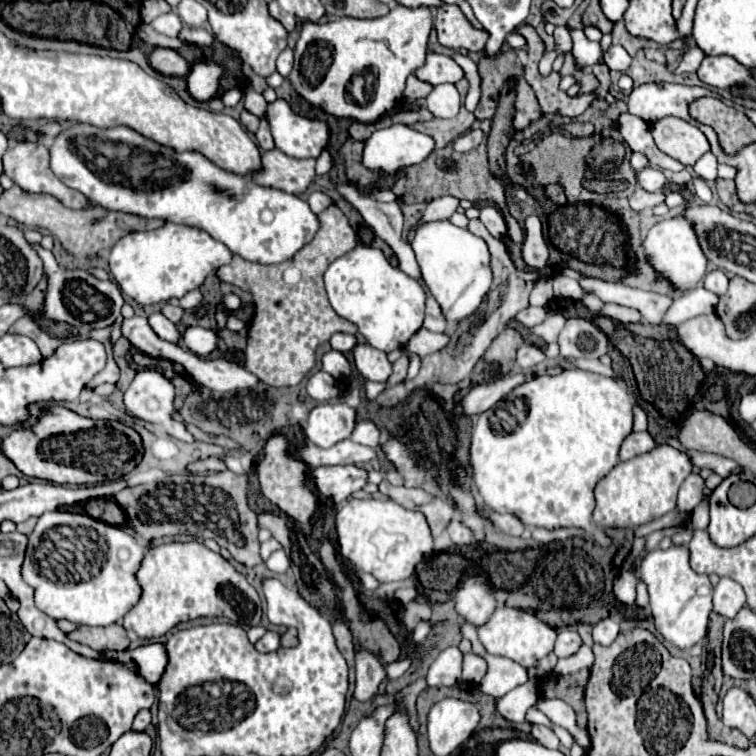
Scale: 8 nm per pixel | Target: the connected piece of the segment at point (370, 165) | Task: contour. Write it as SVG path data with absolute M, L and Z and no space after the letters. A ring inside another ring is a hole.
M390 125L374 131L364 141L362 163L370 171L396 173L398 169L422 163L432 151L434 141L430 141L428 135L408 125Z

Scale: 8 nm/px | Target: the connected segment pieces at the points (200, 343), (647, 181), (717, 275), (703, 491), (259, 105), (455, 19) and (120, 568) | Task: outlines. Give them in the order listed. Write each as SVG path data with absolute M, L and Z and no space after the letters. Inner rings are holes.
M188 327L182 335L182 341L190 351L206 357L216 349L218 333L210 331L210 329L204 329L204 327Z
M646 167L640 171L638 175L638 185L646 191L662 191L664 185L666 185L666 177L660 169L654 169L654 167Z
M714 269L710 273L706 273L704 277L704 287L712 293L716 293L718 297L722 297L728 291L728 275L720 269Z
M692 473L690 477L686 477L686 481L680 487L678 509L680 511L686 511L686 513L692 513L692 509L698 507L704 499L710 499L710 493L712 491L706 487L704 479L700 475Z
M250 83L244 85L244 107L260 119L262 119L262 113L266 111L266 99Z
M440 5L436 15L438 41L450 49L466 49L468 53L480 53L486 47L488 33L470 25L458 5Z
M50 511L38 517L34 531L28 535L22 579L34 589L36 607L52 619L68 619L76 625L112 625L138 603L140 585L134 569L138 569L144 551L124 525L108 525L68 511ZM64 553L72 553L76 559L72 563L64 559L54 563L34 561L34 557L64 557Z

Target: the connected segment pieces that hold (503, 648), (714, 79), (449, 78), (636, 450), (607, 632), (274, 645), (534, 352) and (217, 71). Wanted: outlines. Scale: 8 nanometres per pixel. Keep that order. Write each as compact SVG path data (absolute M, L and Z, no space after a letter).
M496 607L490 621L482 625L482 629L478 629L478 637L488 653L508 657L528 669L534 667L542 657L546 657L554 649L556 631L550 625L538 621L532 613L526 613L522 609L512 609L512 607Z
M706 55L696 73L702 83L718 89L730 89L734 85L746 85L752 81L750 71L734 57L726 55Z
M428 53L426 57L426 65L420 67L414 73L420 81L430 83L432 87L440 85L440 83L458 83L464 77L464 71L460 69L460 65L456 65L450 57L446 55L436 55L436 53Z
M632 431L632 433L622 441L622 447L620 447L618 457L620 457L620 461L628 461L628 459L632 459L632 457L636 457L636 455L648 453L648 451L654 449L654 447L656 447L656 443L654 443L654 439L650 437L648 431L644 431L644 433L634 433L634 431Z
M602 619L594 625L592 629L592 637L596 643L600 645L610 645L616 637L618 637L618 623L610 621L610 619Z
M268 631L262 639L258 639L258 641L254 643L254 647L256 647L256 651L260 651L260 653L276 651L276 649L280 647L280 635L274 633L274 631Z
M522 345L518 349L518 355L516 355L516 365L522 367L522 369L532 369L536 367L538 363L542 363L546 359L546 355L538 349L538 347L532 347L532 345Z
M196 63L192 65L186 81L188 81L188 91L196 101L210 101L216 91L218 91L218 79L224 73L224 69L216 63Z

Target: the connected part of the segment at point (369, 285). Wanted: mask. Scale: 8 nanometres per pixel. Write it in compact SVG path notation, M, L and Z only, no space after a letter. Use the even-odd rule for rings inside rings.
M356 245L348 251L346 261L336 261L330 269L330 279L324 279L326 293L332 309L358 325L360 335L380 351L394 351L408 343L408 339L422 327L424 313L424 289L422 285L392 267L384 253L370 245Z

